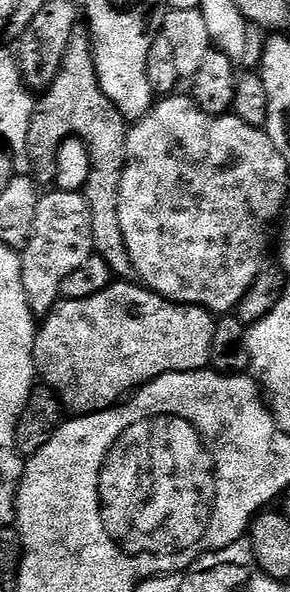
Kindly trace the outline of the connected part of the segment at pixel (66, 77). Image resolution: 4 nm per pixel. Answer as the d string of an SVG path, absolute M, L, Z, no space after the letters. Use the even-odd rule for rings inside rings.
M76 25L69 33L65 57L57 77L38 96L27 133L26 153L31 161L31 175L40 186L50 186L56 175L57 149L66 139L80 139L91 154L94 182L118 184L127 163L128 120L105 97L99 84L95 58L91 52L91 33L86 26ZM41 96L41 97L40 97Z

